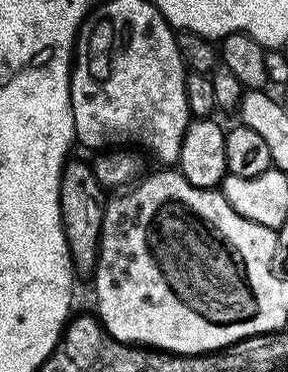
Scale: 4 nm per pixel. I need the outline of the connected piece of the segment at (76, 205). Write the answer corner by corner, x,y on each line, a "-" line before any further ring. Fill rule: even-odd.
73,158
65,163
60,182
60,220
68,239
68,252
72,255
72,269
77,276
95,276
96,262
100,256
100,234
104,221
105,188
92,172
91,162

